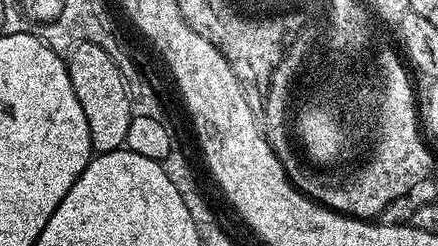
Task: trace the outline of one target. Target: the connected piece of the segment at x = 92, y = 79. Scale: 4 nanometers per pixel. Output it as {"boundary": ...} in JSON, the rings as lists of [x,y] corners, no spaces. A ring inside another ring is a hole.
{"boundary":[[[77,43],[68,55],[66,68],[72,81],[72,89],[76,89],[76,101],[80,101],[80,109],[84,109],[84,117],[88,121],[91,148],[98,153],[119,150],[131,130],[127,76],[108,53],[94,43]]]}

